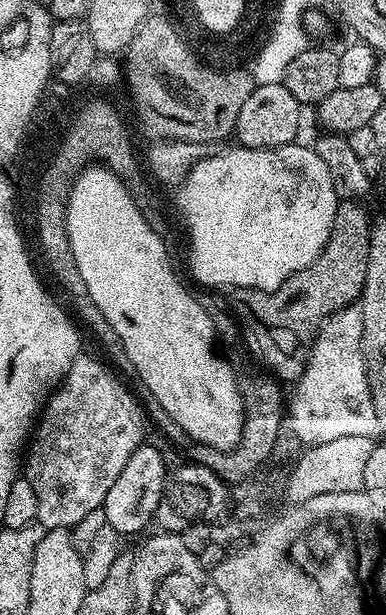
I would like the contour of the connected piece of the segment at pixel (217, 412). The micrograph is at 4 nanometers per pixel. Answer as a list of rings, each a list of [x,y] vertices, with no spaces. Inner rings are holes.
[[[101,163],[82,168],[73,178],[65,202],[65,234],[83,275],[85,293],[99,307],[107,323],[114,328],[127,358],[134,365],[136,379],[145,384],[146,394],[167,411],[167,415],[183,427],[193,443],[210,449],[235,449],[241,443],[244,403],[237,389],[238,374],[217,354],[213,323],[208,308],[200,305],[177,278],[165,241],[158,230],[149,226],[137,206],[137,197]]]

